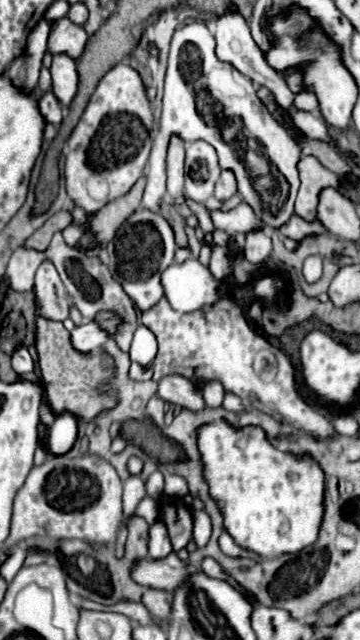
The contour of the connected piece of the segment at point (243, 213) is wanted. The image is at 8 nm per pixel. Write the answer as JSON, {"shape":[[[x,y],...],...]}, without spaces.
{"shape":[[[241,202],[239,206],[235,206],[229,212],[221,212],[221,210],[211,212],[211,220],[213,220],[215,228],[225,230],[227,234],[237,234],[237,232],[247,234],[247,232],[265,228],[265,224],[259,222],[259,218],[251,210],[251,206],[245,202]]]}

